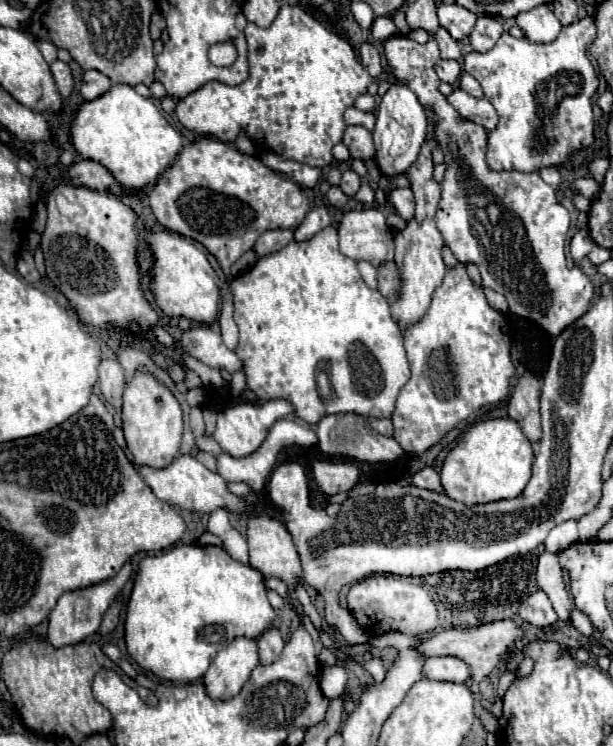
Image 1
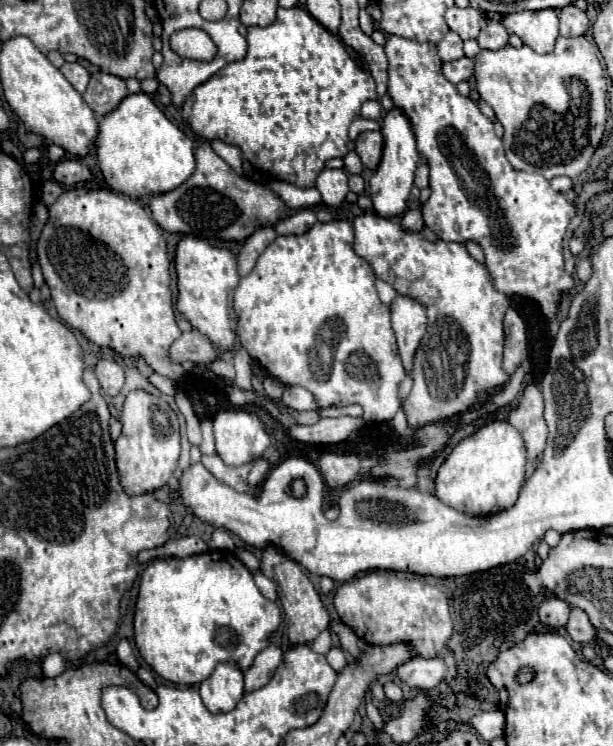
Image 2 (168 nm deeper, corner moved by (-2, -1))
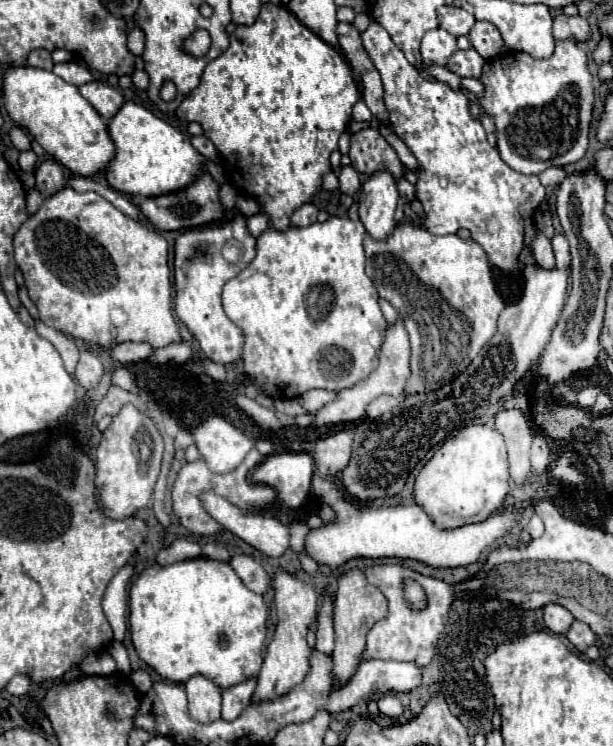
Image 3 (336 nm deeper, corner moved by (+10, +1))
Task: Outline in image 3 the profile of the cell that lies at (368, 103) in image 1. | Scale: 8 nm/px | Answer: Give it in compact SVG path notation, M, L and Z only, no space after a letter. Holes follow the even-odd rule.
M358 100L352 118L354 118L356 122L370 122L370 120L372 120L372 112L368 110L368 106L366 106L362 100Z

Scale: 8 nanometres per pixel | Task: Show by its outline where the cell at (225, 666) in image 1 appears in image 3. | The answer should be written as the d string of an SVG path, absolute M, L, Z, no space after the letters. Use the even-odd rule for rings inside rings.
M192 676L184 686L188 694L188 712L192 720L206 724L220 718L222 690L210 678Z

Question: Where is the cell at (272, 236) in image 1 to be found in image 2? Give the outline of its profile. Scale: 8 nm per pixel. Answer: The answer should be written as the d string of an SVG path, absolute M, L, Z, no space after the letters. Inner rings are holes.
M302 208L302 210L296 210L290 218L284 218L276 224L276 234L278 236L298 236L298 234L304 234L312 228L312 224L316 222L316 216L310 208Z

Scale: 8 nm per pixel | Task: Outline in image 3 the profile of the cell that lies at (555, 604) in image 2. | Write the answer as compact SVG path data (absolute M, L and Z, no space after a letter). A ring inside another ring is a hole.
M560 604L544 606L544 622L556 634L566 634L574 620L576 618L564 606L560 606Z

